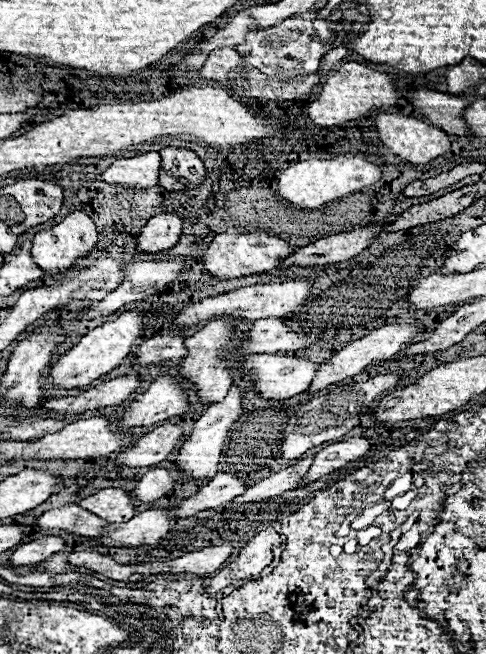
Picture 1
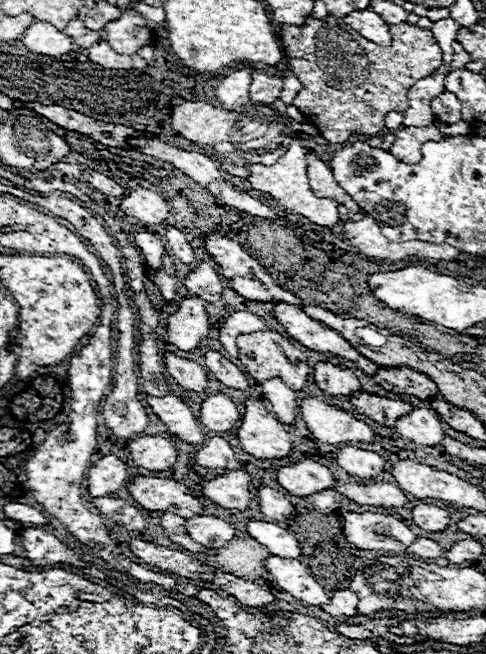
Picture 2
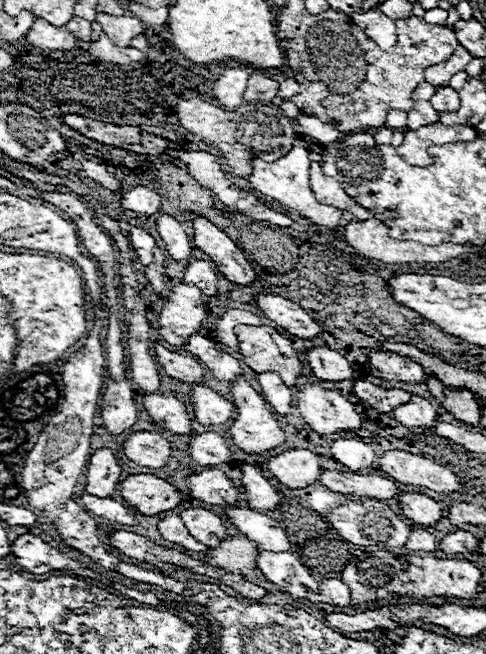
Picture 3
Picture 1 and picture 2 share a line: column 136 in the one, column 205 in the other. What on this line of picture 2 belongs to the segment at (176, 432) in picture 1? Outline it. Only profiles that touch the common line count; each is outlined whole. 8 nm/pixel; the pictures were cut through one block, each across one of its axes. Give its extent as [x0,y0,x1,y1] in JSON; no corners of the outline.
[196,436,240,470]

